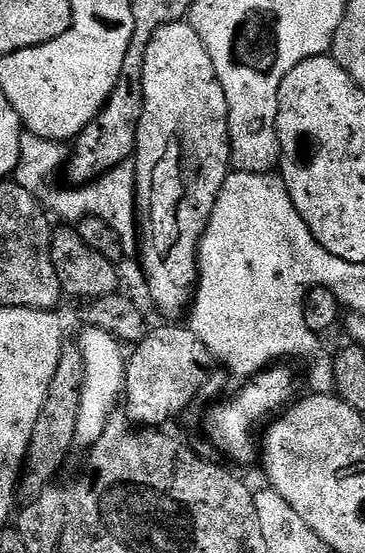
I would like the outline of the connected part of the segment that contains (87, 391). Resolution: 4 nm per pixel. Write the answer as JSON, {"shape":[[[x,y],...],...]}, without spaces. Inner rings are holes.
{"shape":[[[89,326],[75,339],[75,345],[83,356],[83,380],[81,381],[81,399],[79,400],[79,414],[75,424],[73,441],[78,447],[93,446],[95,440],[103,434],[103,428],[114,413],[113,405],[118,405],[125,388],[126,359],[121,358],[122,343],[112,334],[100,330],[98,326]]]}

